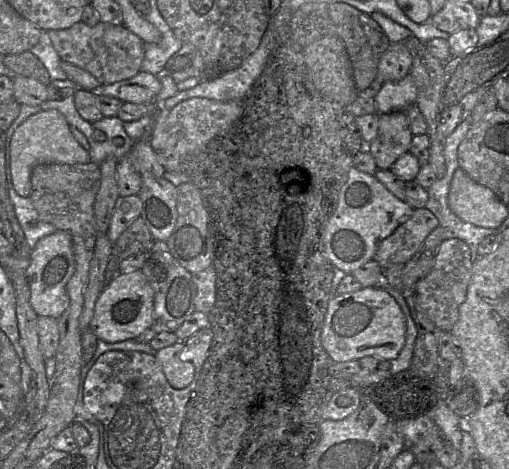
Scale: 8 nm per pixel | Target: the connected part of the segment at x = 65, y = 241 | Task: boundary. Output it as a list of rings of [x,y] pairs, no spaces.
[[[57,230],[41,238],[31,249],[30,263],[26,270],[29,282],[31,305],[36,314],[53,318],[60,317],[69,304],[67,283],[76,271],[73,241],[69,232]]]

